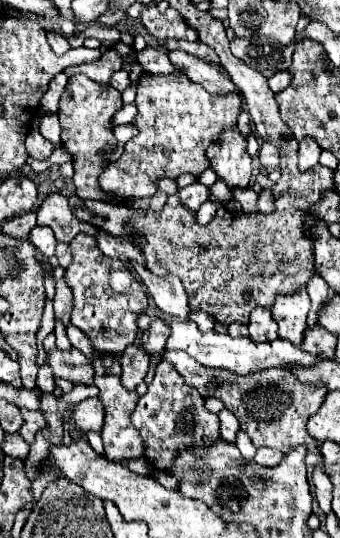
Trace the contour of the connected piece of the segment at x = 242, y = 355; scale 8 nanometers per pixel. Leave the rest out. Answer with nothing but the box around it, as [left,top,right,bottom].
[166,318,320,376]

